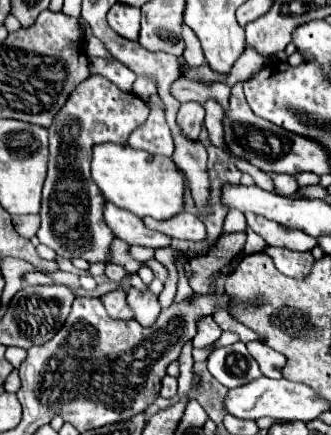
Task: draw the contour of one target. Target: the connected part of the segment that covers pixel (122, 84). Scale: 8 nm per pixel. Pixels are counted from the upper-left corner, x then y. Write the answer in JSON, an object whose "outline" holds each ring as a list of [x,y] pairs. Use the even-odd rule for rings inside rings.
{"outline":[[[89,57],[89,71],[107,77],[121,91],[131,91],[131,85],[133,85],[133,81],[137,77],[127,65],[123,65],[117,59],[97,59],[97,57]]]}

